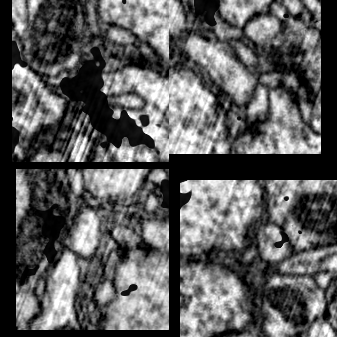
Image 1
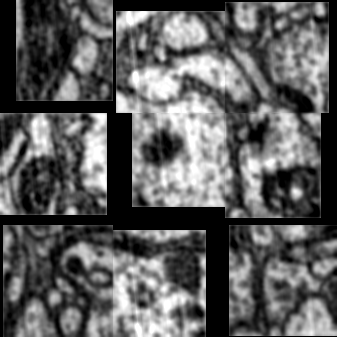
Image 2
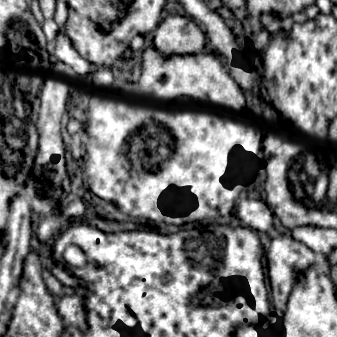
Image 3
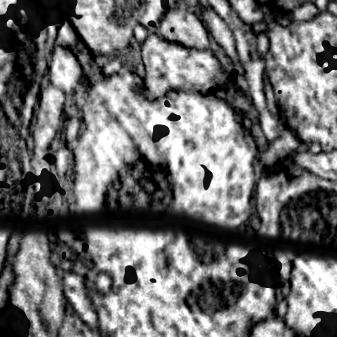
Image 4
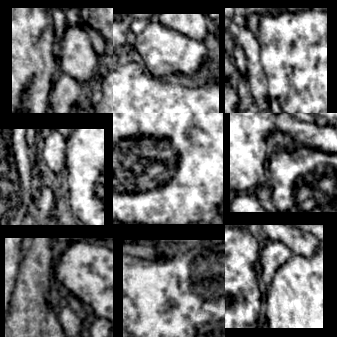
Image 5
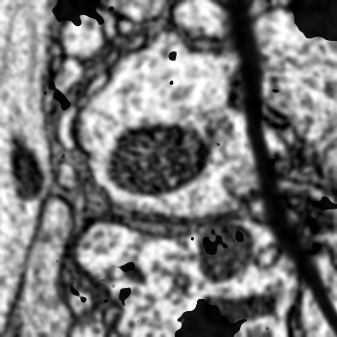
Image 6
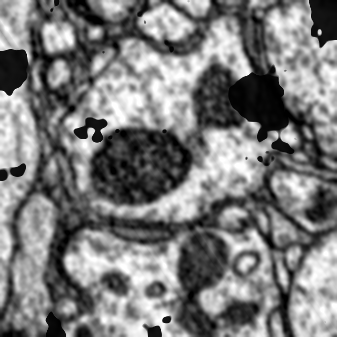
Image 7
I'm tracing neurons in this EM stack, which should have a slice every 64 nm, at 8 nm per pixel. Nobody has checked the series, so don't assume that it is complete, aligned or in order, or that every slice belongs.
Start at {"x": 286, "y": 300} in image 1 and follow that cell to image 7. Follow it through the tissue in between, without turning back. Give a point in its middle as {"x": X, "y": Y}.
{"x": 294, "y": 253}

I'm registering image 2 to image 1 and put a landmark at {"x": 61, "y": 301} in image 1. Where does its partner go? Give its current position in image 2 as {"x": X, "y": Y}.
{"x": 40, "y": 130}

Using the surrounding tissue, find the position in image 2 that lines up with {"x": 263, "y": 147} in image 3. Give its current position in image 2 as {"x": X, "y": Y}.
{"x": 240, "y": 164}

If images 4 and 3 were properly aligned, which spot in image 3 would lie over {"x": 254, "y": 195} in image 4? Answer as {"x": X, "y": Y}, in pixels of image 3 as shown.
{"x": 264, "y": 151}

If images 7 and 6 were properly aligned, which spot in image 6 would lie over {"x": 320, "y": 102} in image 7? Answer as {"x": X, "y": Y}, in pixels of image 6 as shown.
{"x": 306, "y": 107}

